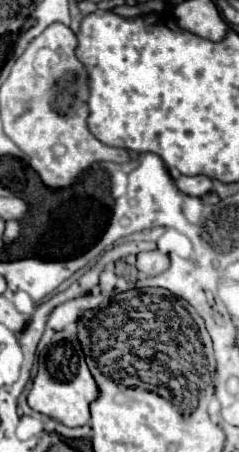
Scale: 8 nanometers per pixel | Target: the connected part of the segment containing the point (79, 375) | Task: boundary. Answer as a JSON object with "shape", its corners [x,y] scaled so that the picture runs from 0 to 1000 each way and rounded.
{"shape":[[[247,732],[222,741],[213,759],[172,777],[155,803],[155,830],[138,838],[138,856],[121,865],[121,900],[205,918],[213,927],[280,940],[331,945],[372,936],[372,896],[414,878],[414,852],[389,838],[322,737]]]}

